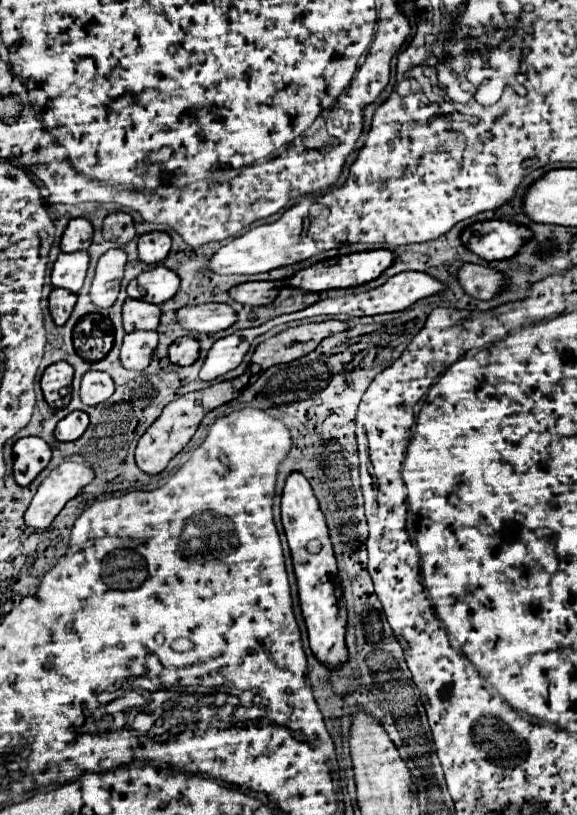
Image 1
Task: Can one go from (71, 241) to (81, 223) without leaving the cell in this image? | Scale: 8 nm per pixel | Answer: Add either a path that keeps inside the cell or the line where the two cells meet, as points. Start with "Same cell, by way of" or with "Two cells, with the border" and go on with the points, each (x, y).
Same cell, by way of (79, 232)

